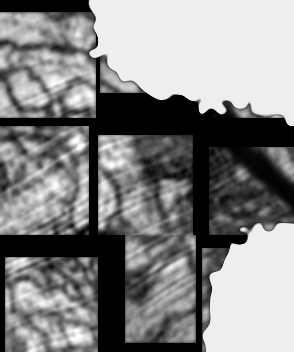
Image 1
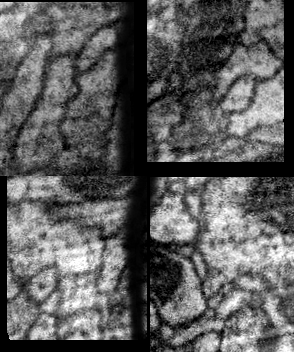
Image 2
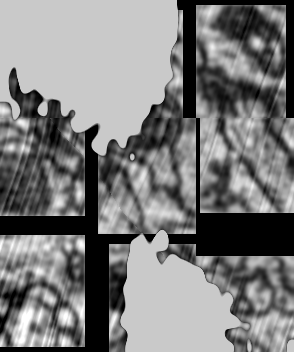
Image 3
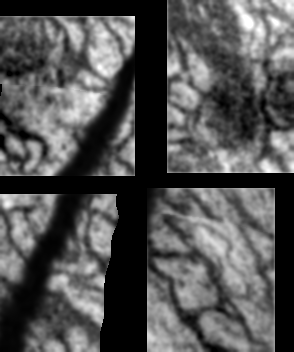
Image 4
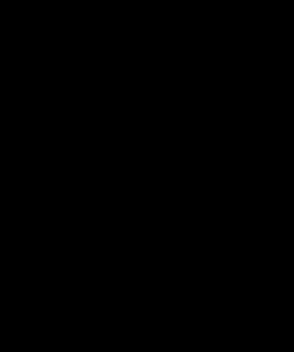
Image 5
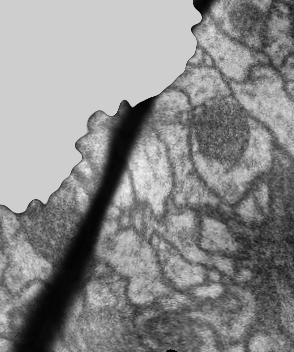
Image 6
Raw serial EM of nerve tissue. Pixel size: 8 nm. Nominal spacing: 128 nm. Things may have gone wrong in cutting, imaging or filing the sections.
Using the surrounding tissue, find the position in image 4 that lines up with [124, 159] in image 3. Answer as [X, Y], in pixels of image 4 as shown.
[126, 22]

